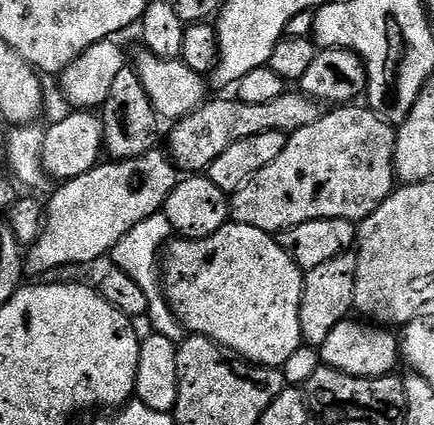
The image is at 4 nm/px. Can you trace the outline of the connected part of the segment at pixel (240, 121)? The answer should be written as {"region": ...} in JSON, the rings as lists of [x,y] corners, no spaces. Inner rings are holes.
{"region":[[[296,89],[285,90],[283,95],[274,97],[274,101],[266,101],[262,105],[250,105],[235,97],[212,97],[194,113],[171,124],[172,132],[168,135],[166,150],[181,172],[204,173],[214,157],[219,157],[225,149],[230,149],[234,141],[242,141],[242,137],[254,137],[254,133],[271,131],[289,136],[298,129],[306,129],[306,125],[314,125],[314,121],[318,121],[321,114],[321,104]]]}

